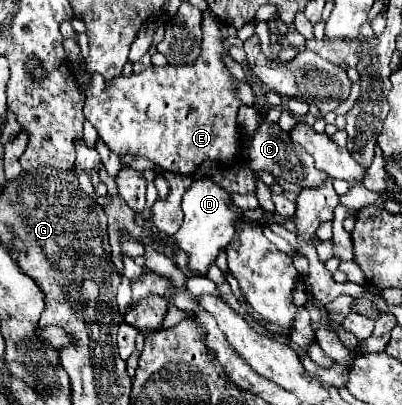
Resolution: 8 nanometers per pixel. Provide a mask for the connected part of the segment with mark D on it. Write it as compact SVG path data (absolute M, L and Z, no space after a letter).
M201 176L193 180L189 190L183 194L183 212L185 220L173 236L173 244L187 252L189 256L189 268L197 274L207 274L207 266L215 262L217 252L225 248L233 234L235 234L235 222L239 220L239 214L231 208L231 192L227 192L221 184L213 182L211 176Z

